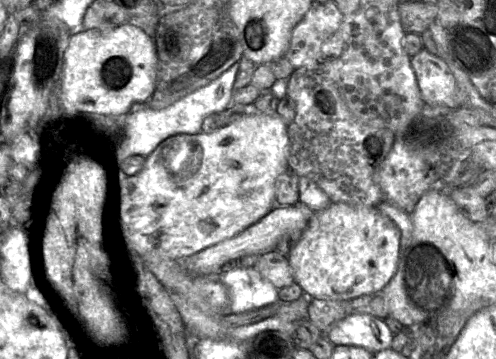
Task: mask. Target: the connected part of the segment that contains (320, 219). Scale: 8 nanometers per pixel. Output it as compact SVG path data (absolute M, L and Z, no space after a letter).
M331 203L325 209L315 211L308 227L296 241L291 250L288 261L293 273L294 281L302 288L304 295L311 299L327 300L352 300L362 295L380 292L393 278L398 264L401 250L401 231L398 226L386 215L378 210L378 207L354 206L347 203Z

